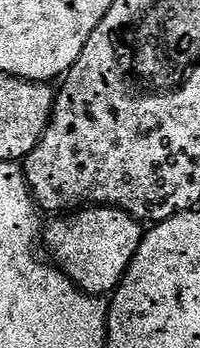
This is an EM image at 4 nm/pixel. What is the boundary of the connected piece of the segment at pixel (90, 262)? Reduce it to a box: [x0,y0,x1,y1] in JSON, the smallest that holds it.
[44,207,143,294]

